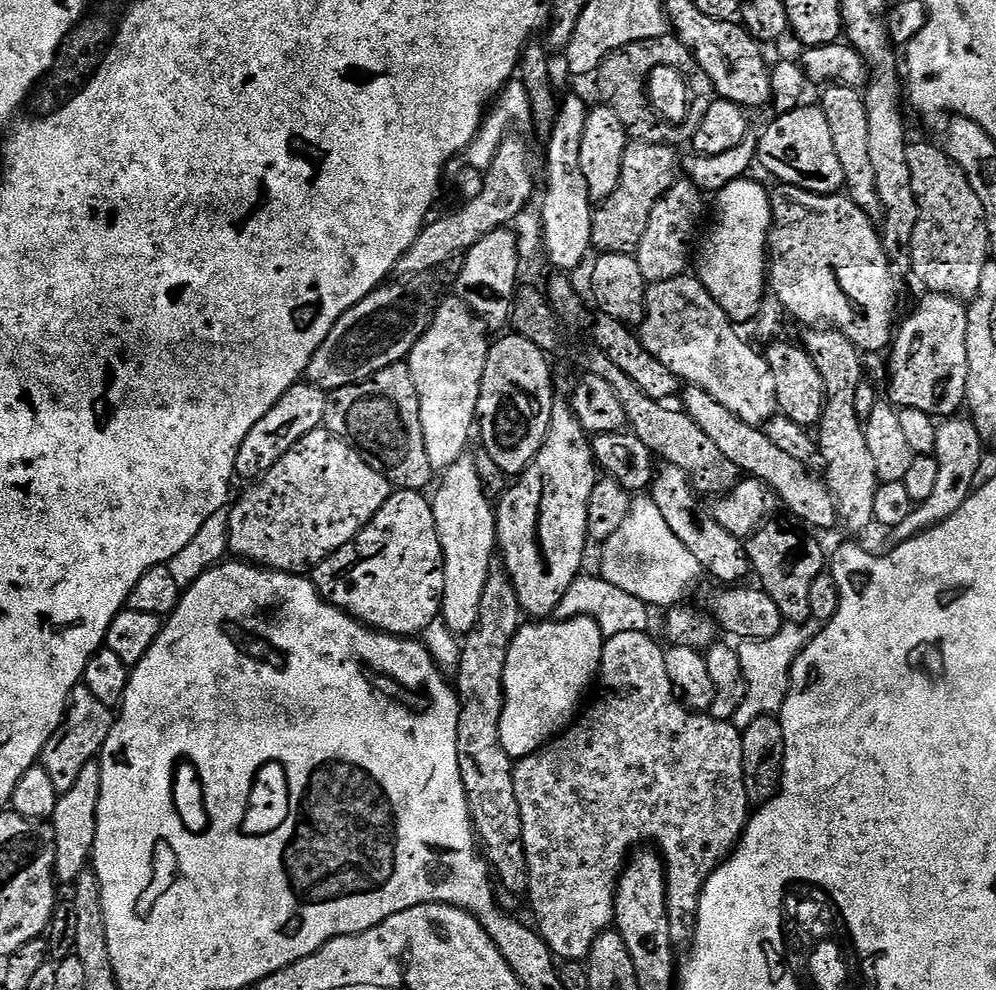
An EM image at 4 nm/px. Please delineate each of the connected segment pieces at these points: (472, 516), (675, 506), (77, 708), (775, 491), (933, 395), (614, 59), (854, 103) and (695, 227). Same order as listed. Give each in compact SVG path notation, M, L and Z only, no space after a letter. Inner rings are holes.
M465 454L454 462L454 466L443 469L444 476L435 485L436 497L431 497L434 522L438 526L438 538L442 542L444 569L446 570L446 586L444 587L444 607L442 619L446 627L457 634L467 634L476 627L478 622L478 602L482 602L482 590L486 588L486 578L493 571L492 556L497 555L496 543L496 514L493 501L488 500L482 492L482 482L479 481L478 471L471 455Z
M664 464L663 467L653 475L650 495L656 506L666 518L666 523L674 530L674 535L686 546L698 562L701 563L703 571L714 579L721 580L721 585L736 586L750 576L750 565L748 562L748 549L734 534L722 530L718 526L715 515L703 508L701 497L695 488L689 484L686 474L678 470L676 466Z
M83 682L77 684L68 699L68 713L64 715L64 721L58 730L54 730L54 734L50 734L50 742L46 742L38 761L39 767L44 768L50 782L54 784L56 792L70 790L78 774L82 774L82 770L86 770L86 766L99 757L112 729L113 719L113 709L102 706L102 702L90 694Z
M691 386L685 387L682 392L684 396L683 411L687 412L702 431L717 444L718 450L738 466L745 477L760 480L772 491L773 497L780 500L801 520L809 529L832 530L837 527L838 517L836 515L836 503L830 494L827 484L819 475L811 476L809 465L790 458L770 438L766 438L763 427L742 422L722 402L714 402L710 394L706 394L701 388Z
M928 292L925 300L917 306L916 312L908 316L908 321L899 325L890 345L892 357L888 360L888 396L897 409L922 410L936 418L952 418L965 407L966 378L968 377L968 355L966 354L966 326L968 310L965 301L937 292Z
M674 34L662 38L650 38L642 42L630 42L630 46L622 46L614 50L602 62L602 66L594 74L596 88L600 91L603 107L614 110L622 121L622 126L632 140L645 140L651 144L670 144L673 146L687 145L693 134L698 130L706 110L710 110L714 99L710 78L698 66L694 54ZM655 68L676 68L688 82L690 103L688 119L675 126L667 122L657 122L648 102L648 79ZM656 123L656 124L655 124Z
M834 84L823 89L818 106L830 122L830 135L834 138L834 150L838 153L838 163L842 165L846 194L867 216L881 215L878 186L874 182L874 166L870 159L870 122L866 118L866 106L859 88L847 88L844 84Z
M687 178L677 179L674 186L660 199L658 206L650 210L650 222L646 222L646 234L634 253L642 281L657 284L675 276L685 275L694 260L694 245L697 243L700 219L704 216L705 193L696 188Z

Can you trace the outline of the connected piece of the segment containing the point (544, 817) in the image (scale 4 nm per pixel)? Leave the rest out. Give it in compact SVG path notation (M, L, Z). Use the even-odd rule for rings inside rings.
M630 632L607 637L598 673L600 697L593 702L592 709L588 713L585 711L567 731L549 740L544 747L515 761L512 770L514 795L518 797L518 810L522 818L522 842L528 867L526 900L532 903L532 912L536 915L537 925L535 924L535 927L538 929L540 937L546 942L552 955L560 962L564 962L564 960L587 961L590 950L594 946L594 938L598 938L613 927L616 919L616 911L614 910L616 887L624 872L624 865L628 863L628 857L633 849L637 846L647 845L644 844L647 840L652 843L649 845L655 846L664 858L664 872L668 876L668 917L672 927L673 941L680 946L687 945L696 932L698 906L702 898L702 890L706 886L710 874L714 874L714 870L731 856L736 848L736 843L740 840L740 835L748 825L750 805L746 798L746 778L742 770L741 729L729 721L716 720L712 715L693 712L680 703L676 688L670 682L670 674L666 674L665 649L659 648L650 637L648 632Z

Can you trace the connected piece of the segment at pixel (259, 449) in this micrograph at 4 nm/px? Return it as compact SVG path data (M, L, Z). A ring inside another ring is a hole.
M307 382L293 384L290 390L286 390L286 394L282 394L282 398L278 398L278 402L274 402L274 406L270 406L270 410L266 410L258 426L246 434L246 442L242 442L238 450L236 476L244 479L244 482L255 482L269 472L282 458L282 454L302 442L306 434L323 425L327 401L328 393L321 388L313 388Z

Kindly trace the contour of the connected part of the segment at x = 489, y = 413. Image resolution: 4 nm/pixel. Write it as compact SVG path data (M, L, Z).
M504 334L500 341L493 343L488 349L486 370L482 374L482 390L478 394L476 419L478 421L478 440L482 447L494 458L495 465L508 478L519 477L527 470L530 462L542 450L542 442L546 442L546 434L550 430L550 414L552 413L552 368L548 365L549 357L534 342L526 342L526 338L515 334Z

